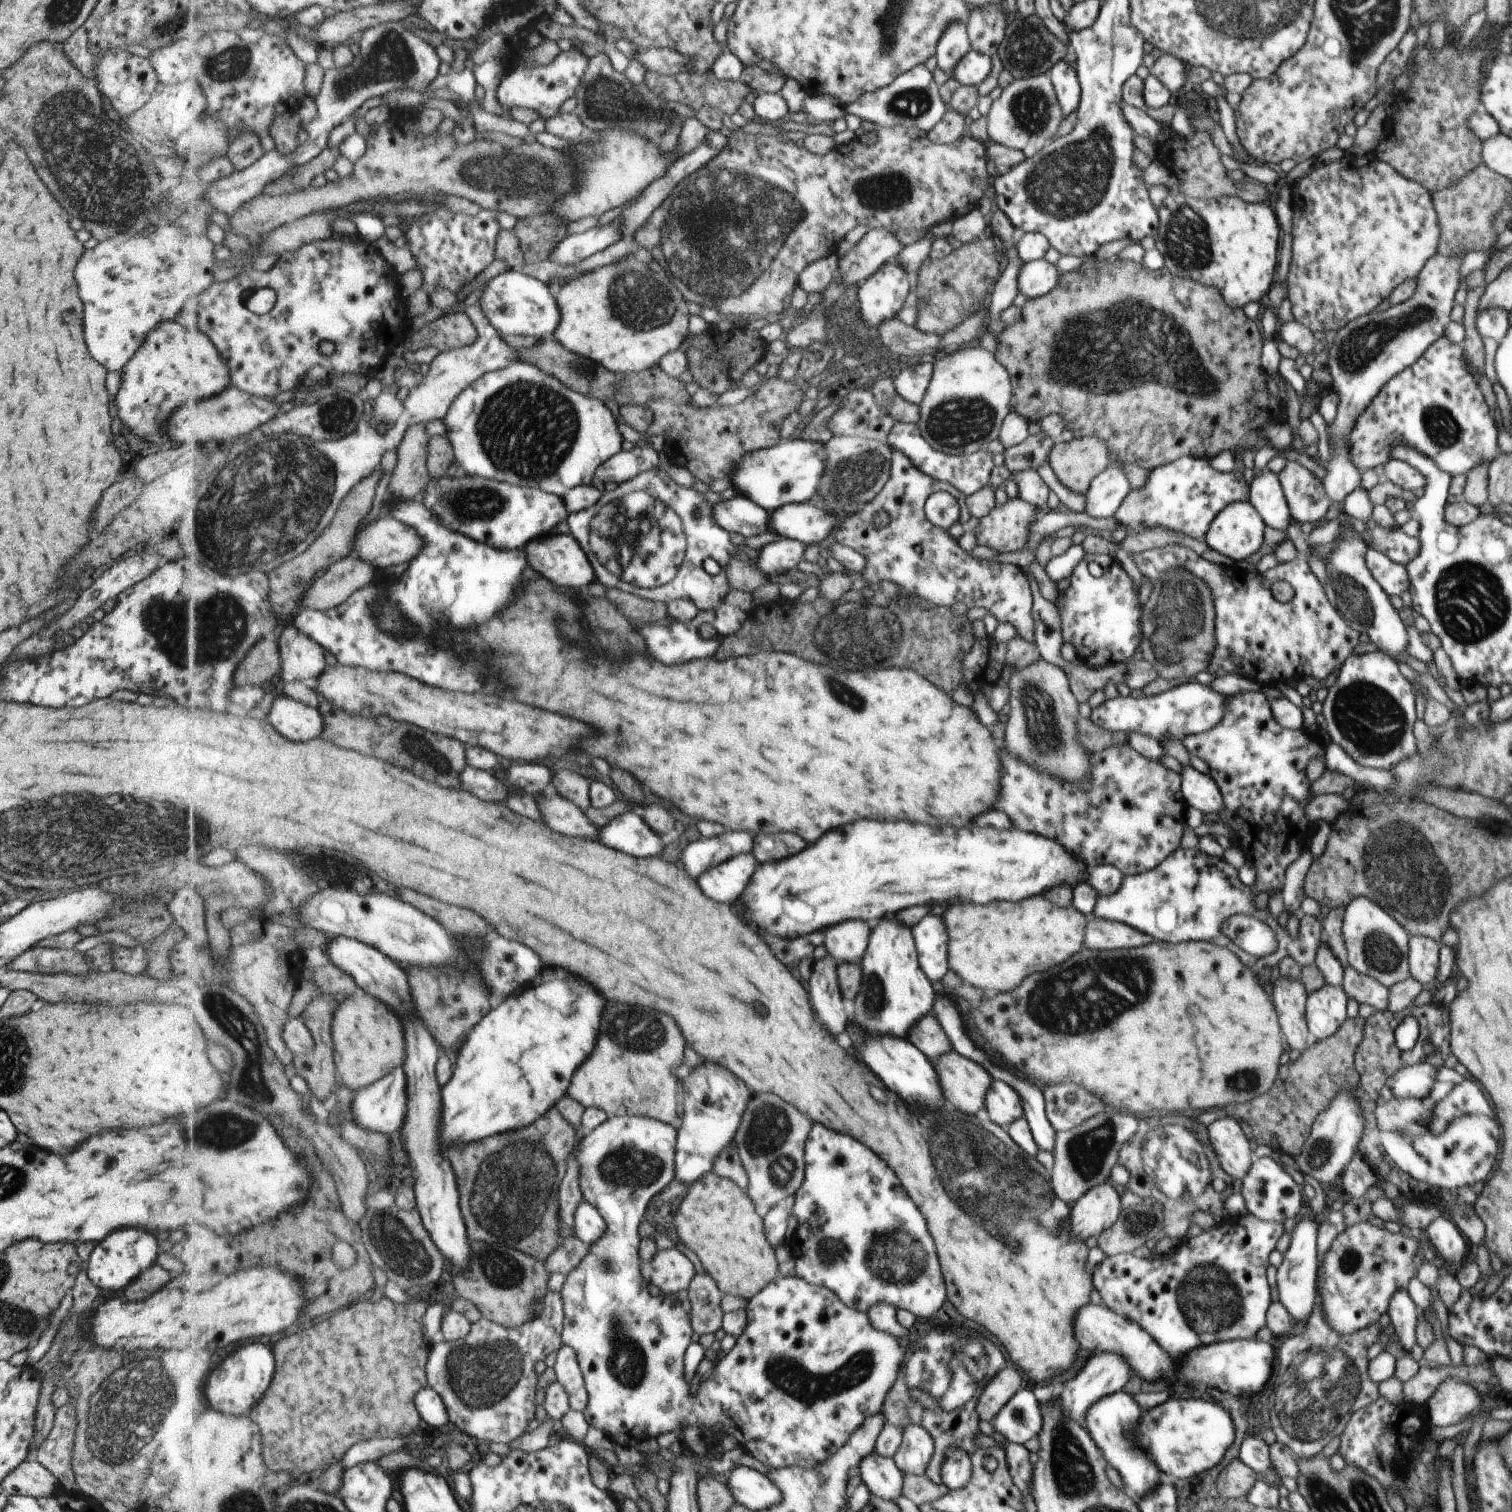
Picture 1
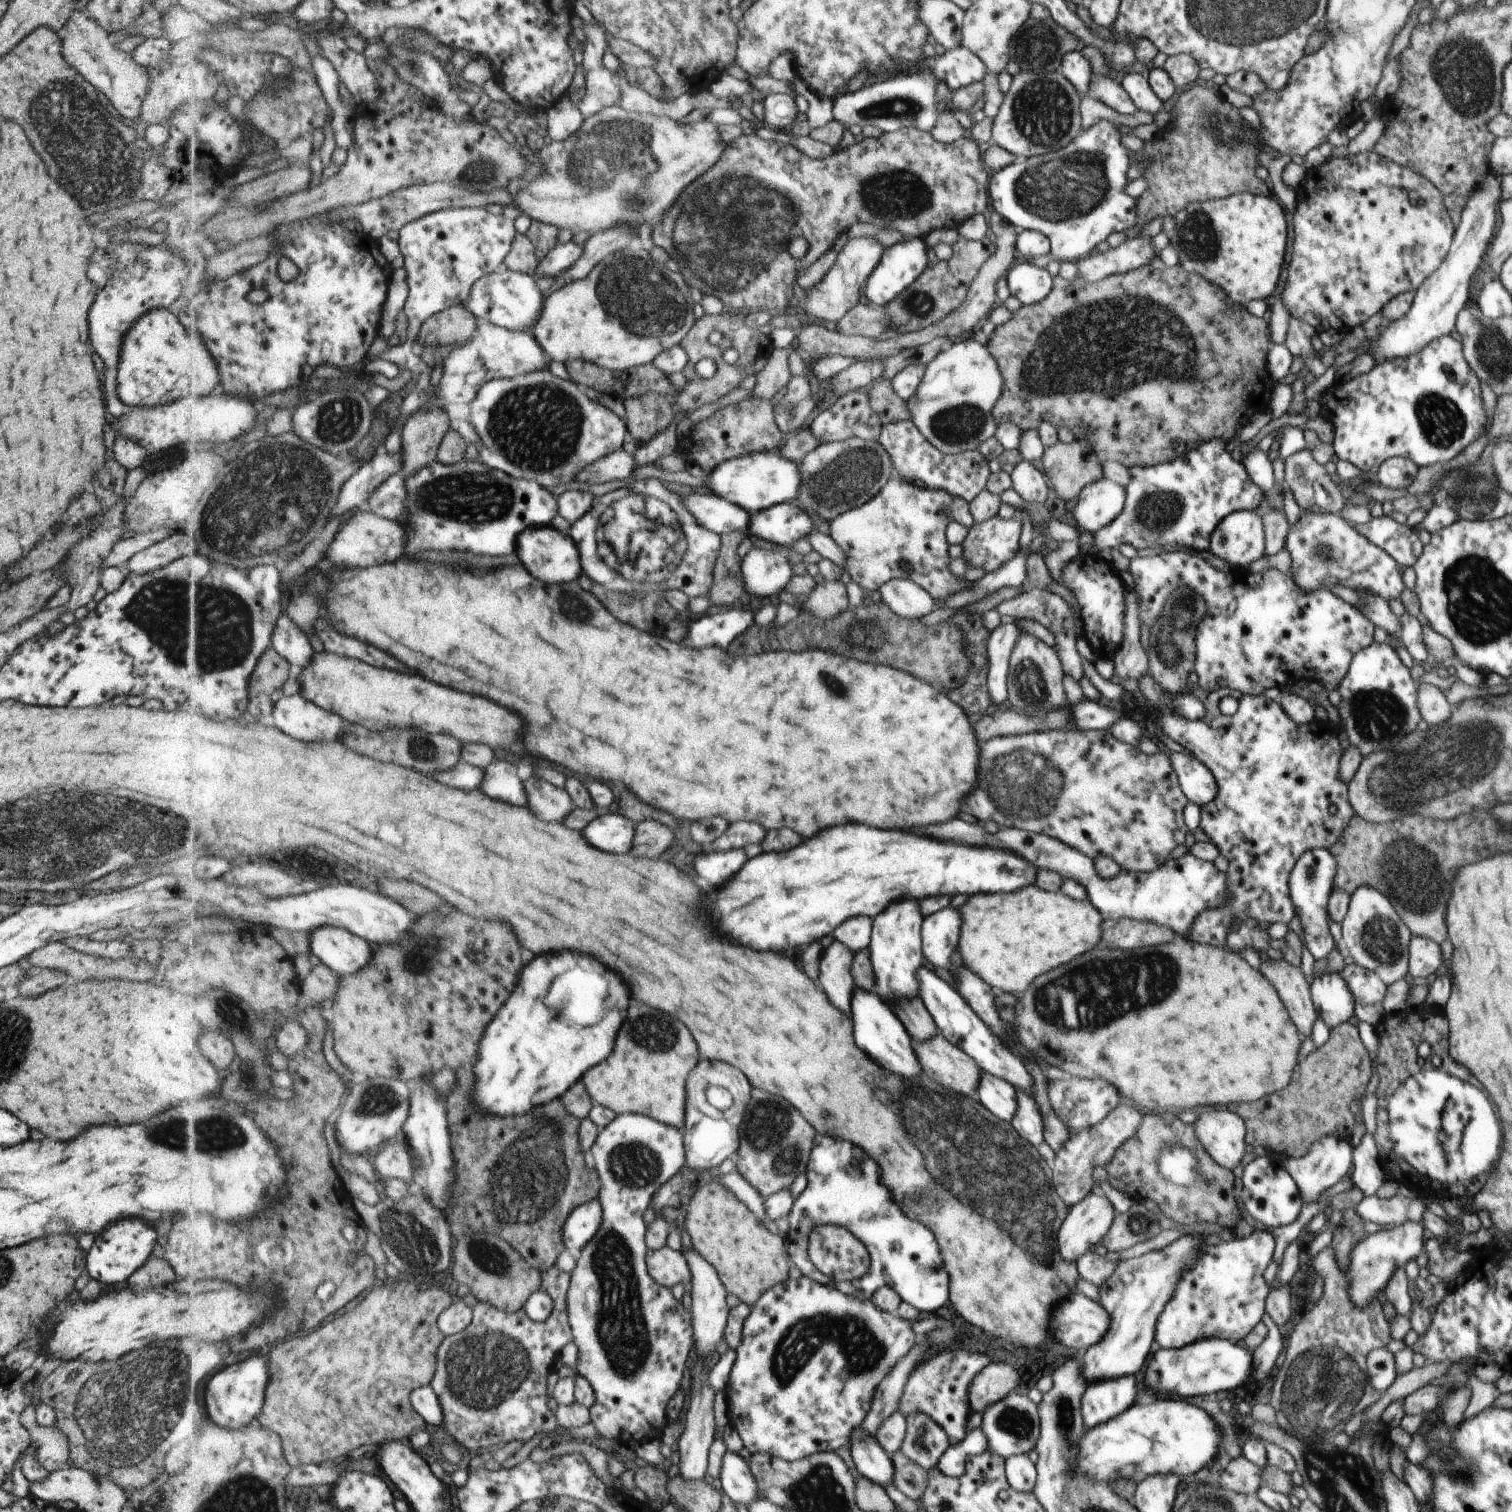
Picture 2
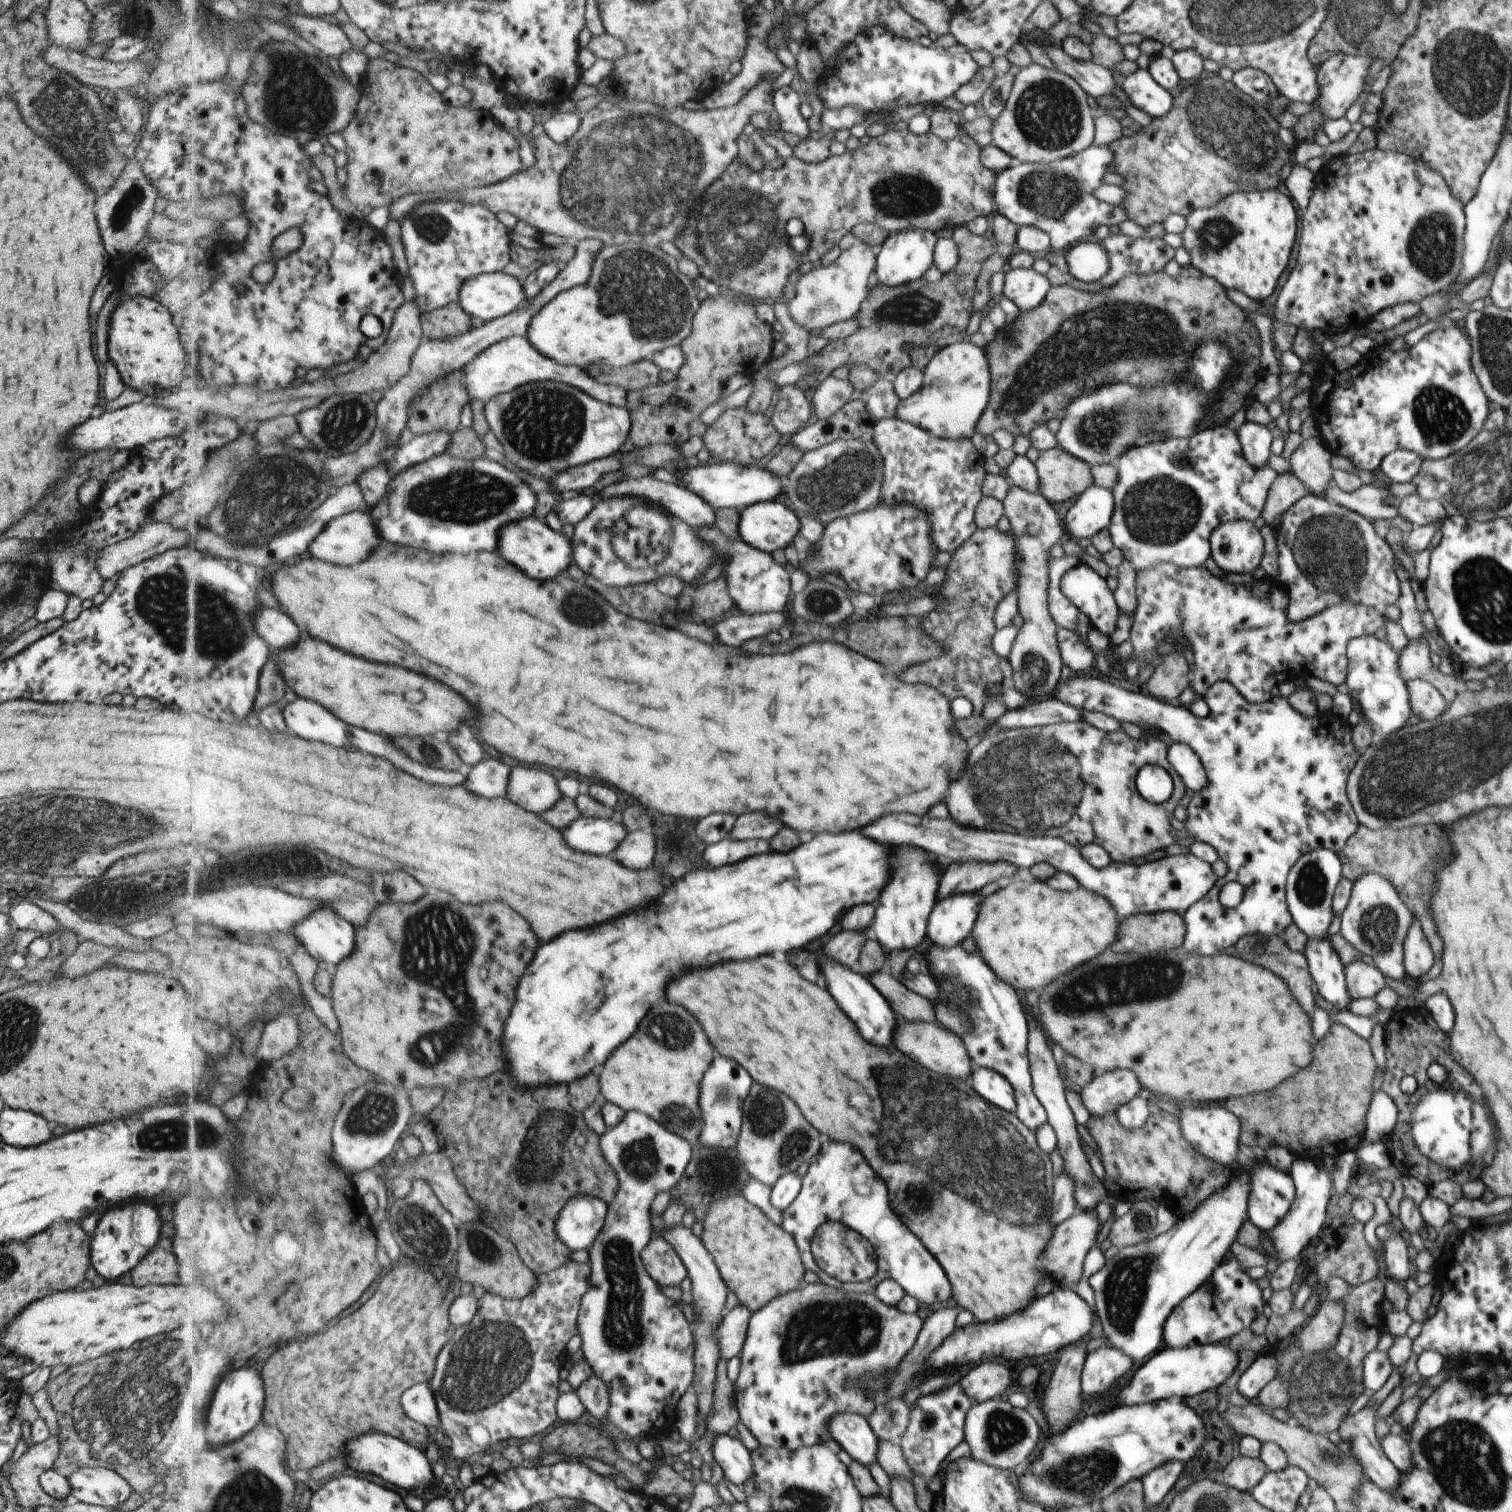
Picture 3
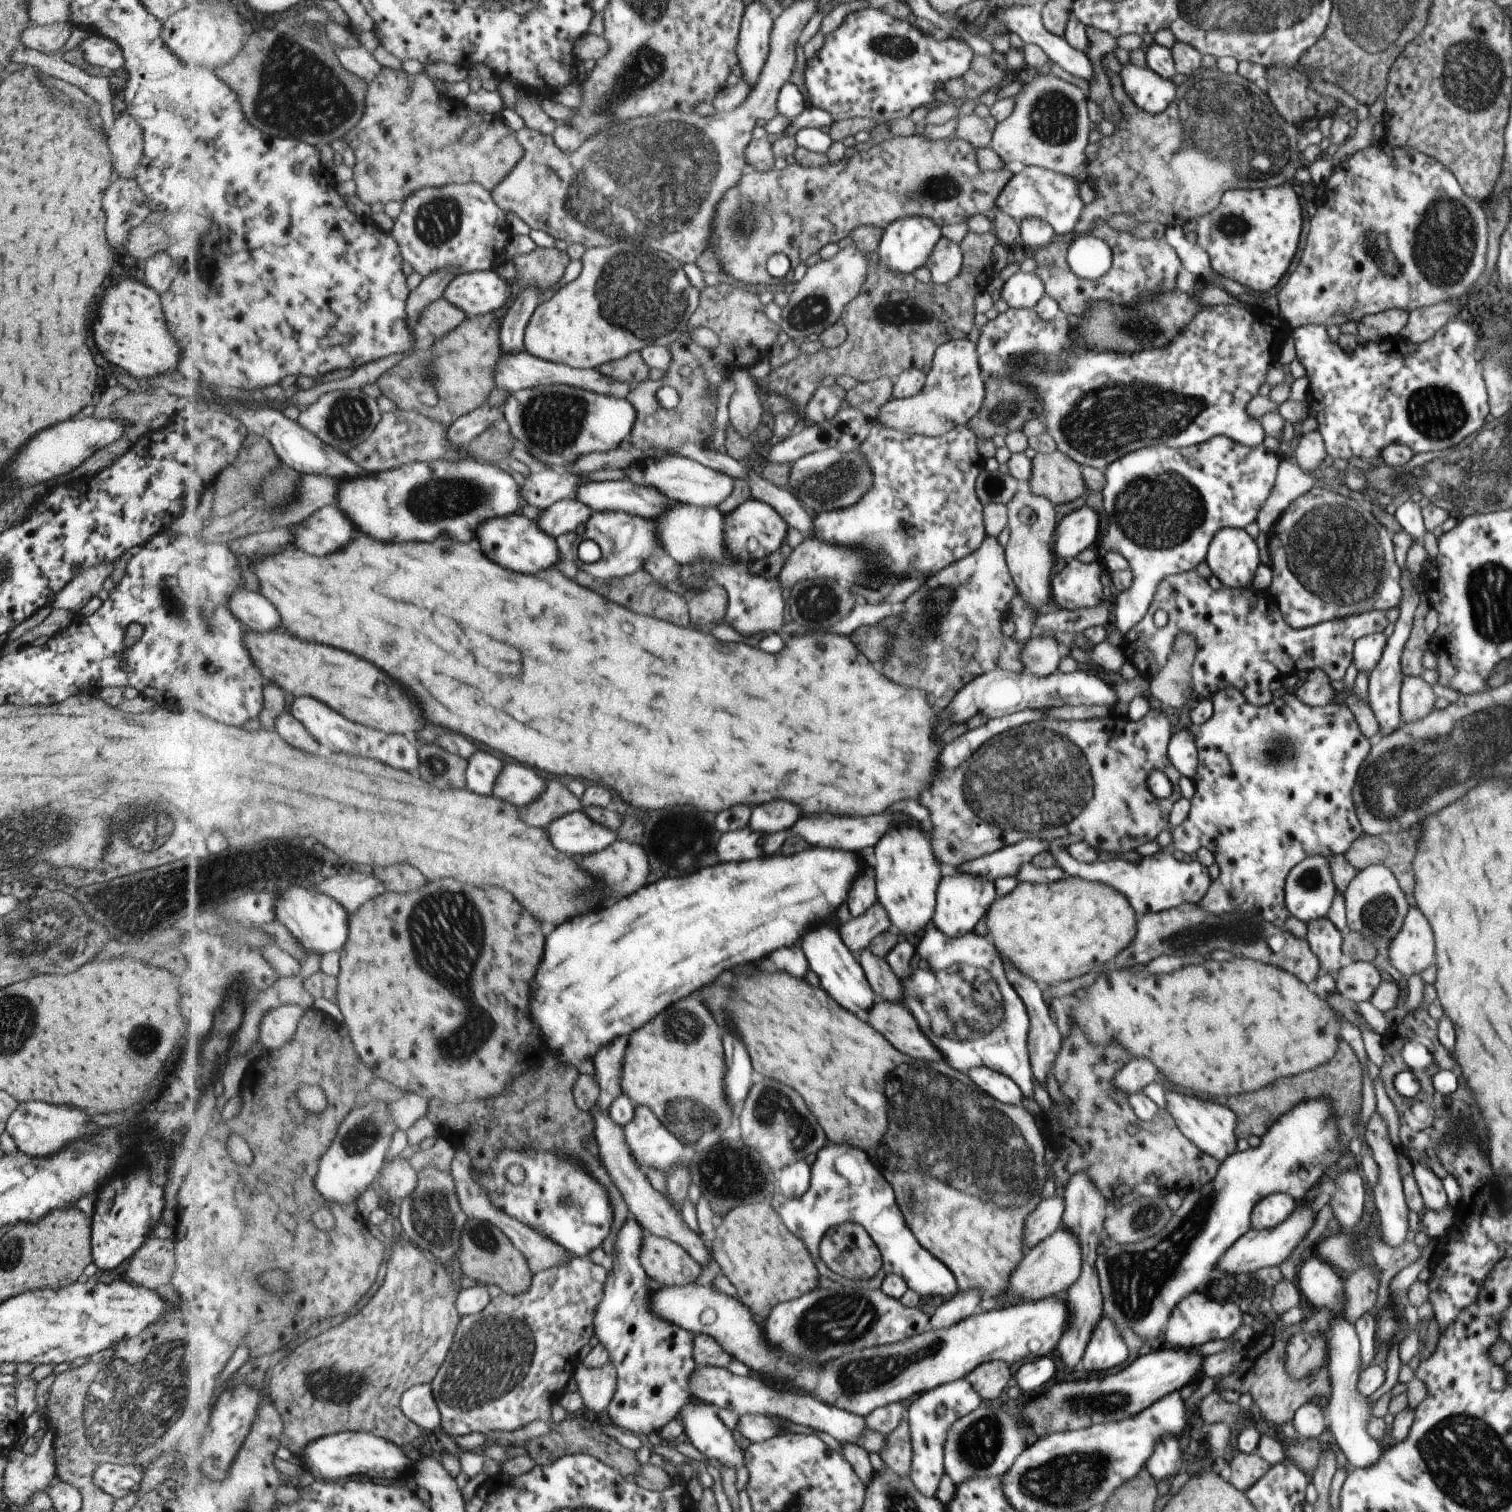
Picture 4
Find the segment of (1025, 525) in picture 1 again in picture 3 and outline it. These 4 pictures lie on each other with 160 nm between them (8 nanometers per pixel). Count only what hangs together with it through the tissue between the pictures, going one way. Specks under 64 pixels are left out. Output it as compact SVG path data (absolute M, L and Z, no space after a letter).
M996 527L979 529L972 538L958 547L952 554L952 560L945 567L946 577L941 587L937 588L930 596L941 599L933 611L923 616L919 627L934 638L943 647L943 655L927 662L916 663L900 674L902 680L908 683L924 683L940 691L950 701L956 697L967 698L973 704L973 716L980 717L988 700L987 692L990 686L996 683L1007 682L1013 675L1011 661L998 656L992 648L991 642L996 634L994 626L994 610L1000 600L1006 598L1018 586L1018 556L1016 556L1016 540L1012 532L1002 533Z

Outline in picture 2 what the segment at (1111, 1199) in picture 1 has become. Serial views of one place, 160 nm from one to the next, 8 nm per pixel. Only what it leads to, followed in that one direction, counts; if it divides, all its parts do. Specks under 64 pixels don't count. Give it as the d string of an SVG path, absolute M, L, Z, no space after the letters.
M1095 1190L1088 1193L1078 1204L1069 1208L1065 1220L1061 1222L1059 1232L1052 1239L1055 1252L1065 1261L1076 1261L1096 1246L1110 1230L1114 1218L1114 1208L1104 1196L1096 1196Z

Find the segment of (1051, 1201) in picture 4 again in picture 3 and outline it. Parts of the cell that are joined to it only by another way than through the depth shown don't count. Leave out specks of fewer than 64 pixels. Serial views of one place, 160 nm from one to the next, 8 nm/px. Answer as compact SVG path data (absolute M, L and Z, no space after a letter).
M1064 1172L1056 1177L1053 1182L1053 1199L1048 1217L1048 1222L1054 1228L1078 1210L1072 1179Z

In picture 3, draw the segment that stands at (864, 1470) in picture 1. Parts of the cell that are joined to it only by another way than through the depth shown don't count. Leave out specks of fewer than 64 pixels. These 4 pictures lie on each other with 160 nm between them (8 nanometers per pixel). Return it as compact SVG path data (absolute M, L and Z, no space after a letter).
M855 1412L836 1415L831 1420L833 1438L846 1449L852 1458L869 1467L877 1463L880 1438L872 1430L868 1418Z

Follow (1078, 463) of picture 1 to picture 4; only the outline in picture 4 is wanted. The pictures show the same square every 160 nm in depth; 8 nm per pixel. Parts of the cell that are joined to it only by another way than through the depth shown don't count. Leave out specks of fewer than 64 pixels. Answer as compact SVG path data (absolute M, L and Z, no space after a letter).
M1060 450L1037 453L1031 463L1031 475L1025 487L1036 496L1048 497L1058 505L1072 502L1086 492L1086 480L1082 480L1078 462L1066 453Z

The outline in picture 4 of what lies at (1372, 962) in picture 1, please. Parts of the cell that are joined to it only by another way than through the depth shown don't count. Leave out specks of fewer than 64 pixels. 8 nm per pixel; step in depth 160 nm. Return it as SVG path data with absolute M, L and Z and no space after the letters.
M1375 864L1364 871L1357 871L1343 892L1348 931L1363 934L1376 945L1379 954L1386 957L1389 953L1388 947L1406 922L1409 902L1406 902L1407 896L1404 893L1399 879L1386 865Z

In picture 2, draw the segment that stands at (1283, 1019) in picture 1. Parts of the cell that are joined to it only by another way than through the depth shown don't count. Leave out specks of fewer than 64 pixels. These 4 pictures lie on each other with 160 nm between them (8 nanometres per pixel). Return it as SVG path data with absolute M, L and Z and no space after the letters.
M1286 959L1262 961L1259 967L1260 972L1278 989L1279 996L1300 1032L1310 1037L1312 1024L1316 1022L1318 1014L1310 998L1310 984L1306 982L1302 969Z

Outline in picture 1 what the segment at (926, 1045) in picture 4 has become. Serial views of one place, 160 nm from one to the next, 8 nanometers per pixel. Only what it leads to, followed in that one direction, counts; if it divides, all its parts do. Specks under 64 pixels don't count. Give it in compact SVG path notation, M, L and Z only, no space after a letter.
M954 1050L940 1055L939 1059L932 1061L932 1064L940 1080L946 1102L951 1102L954 1107L969 1115L975 1115L978 1110L984 1108L984 1096L994 1078L982 1065Z

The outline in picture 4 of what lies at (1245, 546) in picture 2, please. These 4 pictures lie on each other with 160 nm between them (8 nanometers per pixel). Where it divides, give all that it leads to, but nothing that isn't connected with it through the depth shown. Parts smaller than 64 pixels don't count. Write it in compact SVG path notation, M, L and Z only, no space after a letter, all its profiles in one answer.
M1223 528L1211 540L1205 562L1224 587L1242 590L1250 585L1258 566L1258 546L1248 532Z

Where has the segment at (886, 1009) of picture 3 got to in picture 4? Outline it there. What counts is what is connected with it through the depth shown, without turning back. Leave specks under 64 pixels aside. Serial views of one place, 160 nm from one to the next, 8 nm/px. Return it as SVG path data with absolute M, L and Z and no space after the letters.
M840 922L818 926L808 936L804 936L804 950L808 952L811 962L811 970L816 971L823 982L823 987L840 1000L840 1004L846 1006L852 1012L868 1012L874 1006L874 992L868 984L866 970L860 968L858 960L846 944L841 933Z

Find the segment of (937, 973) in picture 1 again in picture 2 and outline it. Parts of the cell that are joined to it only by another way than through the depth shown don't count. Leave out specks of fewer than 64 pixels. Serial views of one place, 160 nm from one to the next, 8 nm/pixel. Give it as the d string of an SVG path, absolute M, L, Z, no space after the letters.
M944 908L924 920L923 953L932 962L934 968L949 968L950 956L959 946L962 937L960 932L960 912L954 908Z

